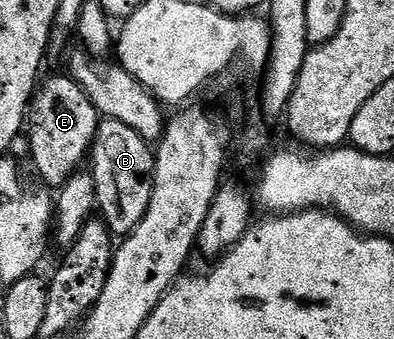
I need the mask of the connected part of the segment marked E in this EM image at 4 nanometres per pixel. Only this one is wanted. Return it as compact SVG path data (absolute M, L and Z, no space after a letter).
M69 75L54 76L39 83L28 109L28 132L30 128L30 156L34 159L34 168L47 189L62 189L87 163L99 123L96 106Z

